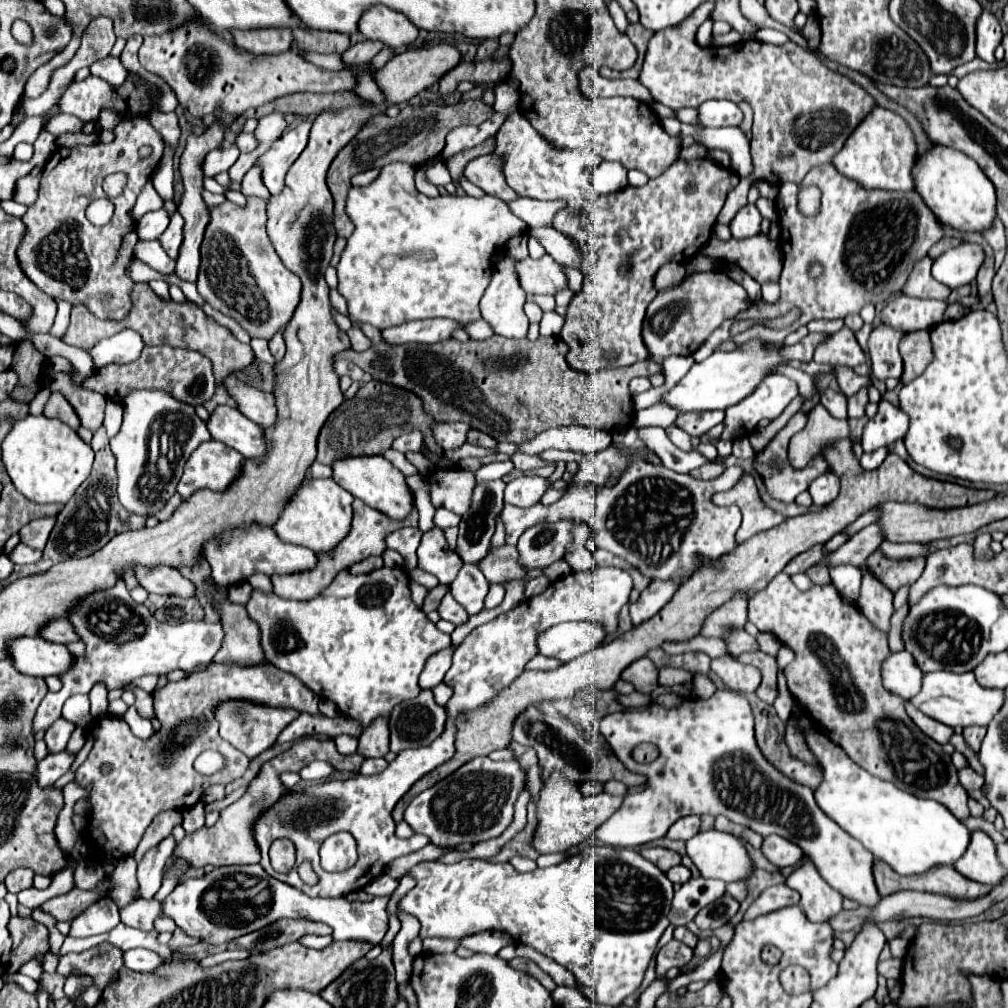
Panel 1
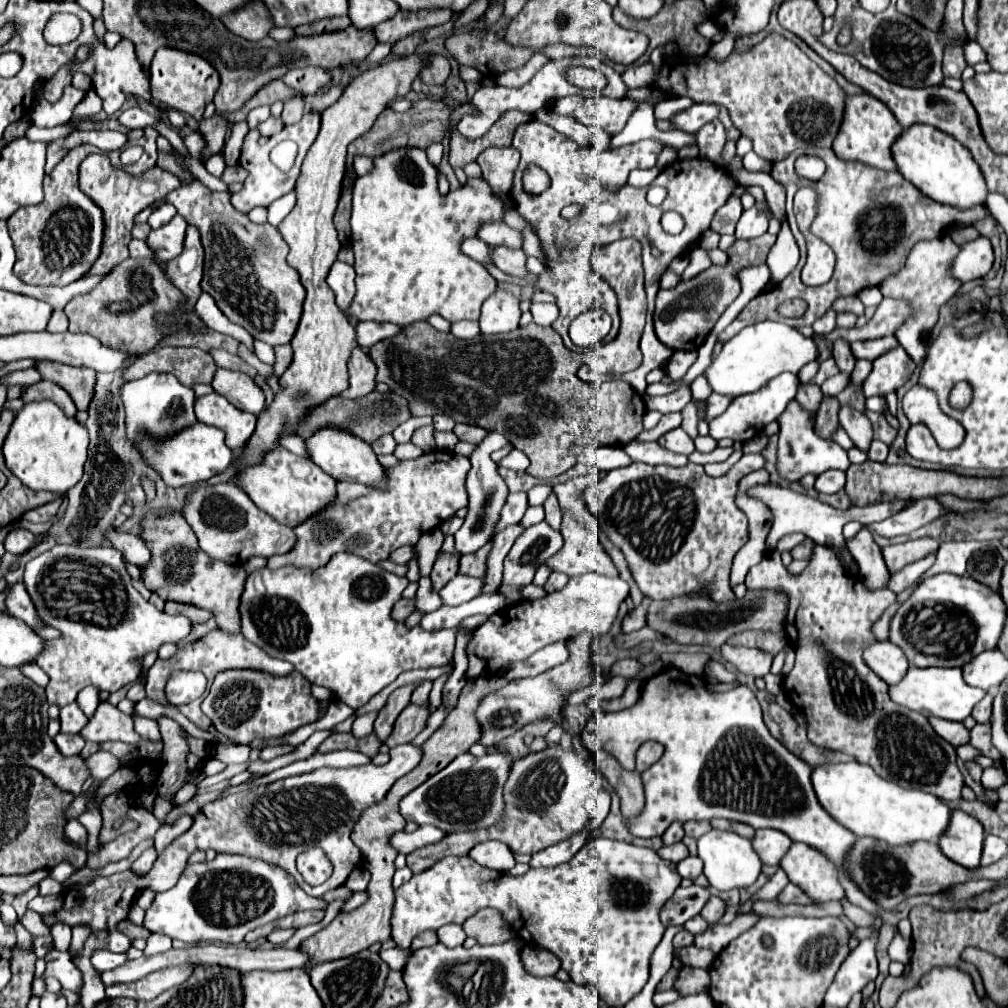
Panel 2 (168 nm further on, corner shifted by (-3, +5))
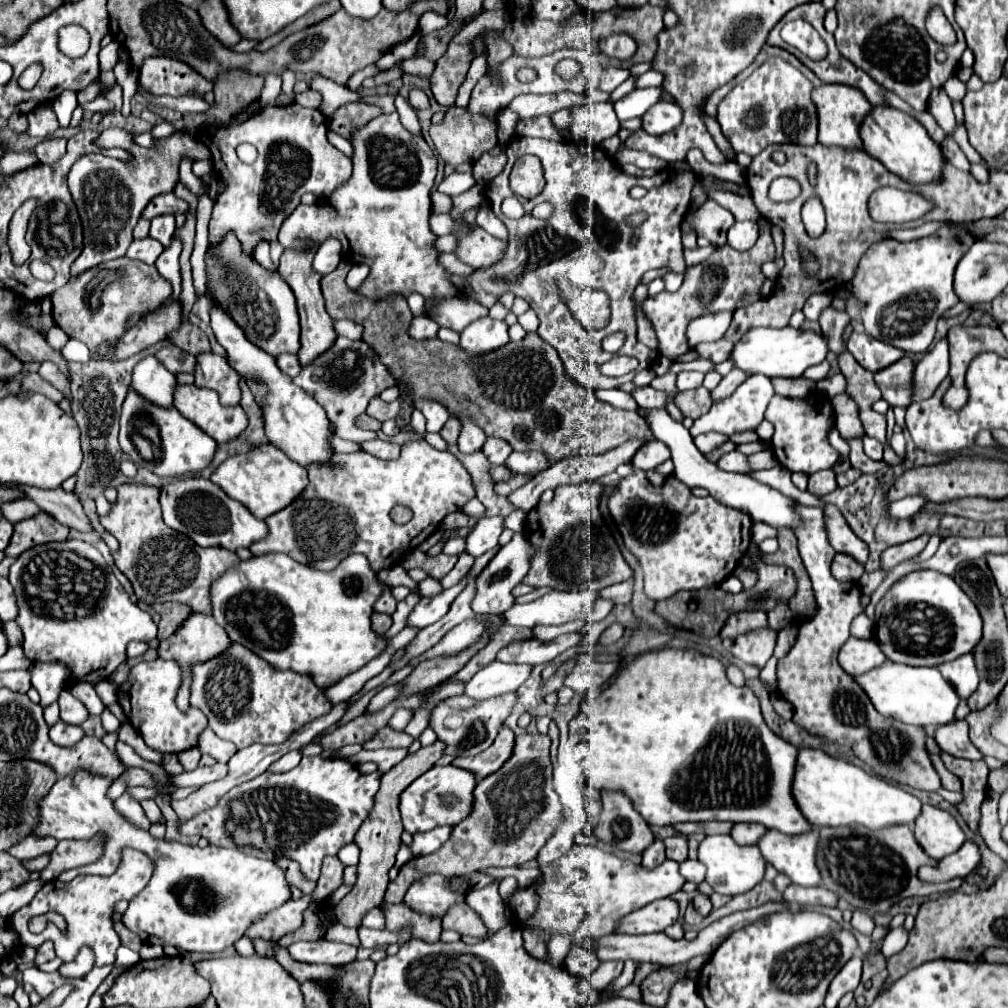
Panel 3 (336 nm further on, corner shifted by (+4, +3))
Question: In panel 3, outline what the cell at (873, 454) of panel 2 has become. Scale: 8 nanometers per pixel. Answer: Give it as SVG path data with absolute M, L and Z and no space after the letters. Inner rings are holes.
M863 437L863 449L865 449L865 453L867 453L871 459L875 459L875 461L883 459L883 443L879 443L877 439L873 439L873 437Z

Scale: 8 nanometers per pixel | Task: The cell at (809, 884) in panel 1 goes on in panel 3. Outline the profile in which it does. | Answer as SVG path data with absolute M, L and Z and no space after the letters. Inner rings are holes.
M819 827L797 837L777 833L769 829L761 841L757 841L763 857L783 875L791 877L793 883L803 887L817 887L821 883L819 869L815 865L815 847L819 839Z

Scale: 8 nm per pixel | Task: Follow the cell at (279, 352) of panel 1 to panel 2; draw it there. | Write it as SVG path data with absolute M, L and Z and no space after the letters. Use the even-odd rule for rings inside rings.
M280 345L280 347L274 347L274 353L276 353L274 373L280 377L280 371L284 371L288 367L288 363L292 361L292 347L290 345Z

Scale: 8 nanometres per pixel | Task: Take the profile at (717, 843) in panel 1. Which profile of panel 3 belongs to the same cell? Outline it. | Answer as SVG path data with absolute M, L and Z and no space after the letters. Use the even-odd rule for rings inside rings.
M709 835L699 843L699 861L707 867L707 883L721 895L747 893L763 881L767 861L757 845L737 845L729 835Z

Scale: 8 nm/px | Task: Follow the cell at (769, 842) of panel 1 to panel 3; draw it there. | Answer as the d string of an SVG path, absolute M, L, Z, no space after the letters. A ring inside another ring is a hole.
M735 823L729 835L731 835L739 845L755 845L765 831L767 831L767 829L765 829L763 825L757 825L757 823Z

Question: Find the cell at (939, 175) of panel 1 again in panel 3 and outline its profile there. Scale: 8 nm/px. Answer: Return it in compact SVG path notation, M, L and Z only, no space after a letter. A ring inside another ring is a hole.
M871 107L865 121L861 123L861 141L865 153L877 157L889 171L913 185L935 181L945 163L941 147L927 135L925 127L913 115L899 111L895 107Z

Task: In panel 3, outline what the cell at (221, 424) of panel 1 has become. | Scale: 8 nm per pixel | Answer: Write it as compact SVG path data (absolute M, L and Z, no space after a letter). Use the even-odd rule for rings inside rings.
M177 385L173 405L217 443L237 439L247 427L247 415L241 407L225 407L219 403L215 391L197 385Z

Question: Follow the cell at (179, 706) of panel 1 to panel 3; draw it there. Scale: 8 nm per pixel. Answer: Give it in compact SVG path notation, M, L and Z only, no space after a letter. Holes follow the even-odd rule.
M193 611L187 619L185 619L185 623L183 623L181 627L177 627L177 631L175 631L169 639L161 641L161 645L159 645L159 657L161 657L161 659L179 661L179 665L181 665L181 669L183 670L182 684L178 690L175 701L177 707L179 707L181 711L189 709L191 663L203 663L203 661L207 661L207 659L215 657L217 653L225 651L231 643L233 643L233 641L227 637L225 629L221 629L221 627L213 621L213 617L211 617L211 615L203 615L203 613L195 613L195 611Z

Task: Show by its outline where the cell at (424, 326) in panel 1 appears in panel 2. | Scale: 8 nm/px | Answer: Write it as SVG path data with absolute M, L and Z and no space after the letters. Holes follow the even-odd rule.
M360 321L356 325L356 335L358 335L358 345L362 347L372 347L382 339L400 335L402 327L396 323L376 323L376 321Z

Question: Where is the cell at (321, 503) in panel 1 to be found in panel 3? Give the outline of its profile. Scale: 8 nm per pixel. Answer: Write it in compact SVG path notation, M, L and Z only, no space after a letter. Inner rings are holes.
M263 445L259 449L251 449L249 453L225 459L211 473L209 481L219 485L229 497L243 503L257 519L269 517L287 507L309 485L307 469L285 457L285 453L281 453L275 445Z

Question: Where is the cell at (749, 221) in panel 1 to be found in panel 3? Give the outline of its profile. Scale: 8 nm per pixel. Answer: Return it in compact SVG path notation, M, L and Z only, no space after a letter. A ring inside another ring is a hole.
M741 221L741 223L735 223L733 229L729 229L727 243L737 251L747 251L755 245L757 237L759 237L757 223L755 221Z

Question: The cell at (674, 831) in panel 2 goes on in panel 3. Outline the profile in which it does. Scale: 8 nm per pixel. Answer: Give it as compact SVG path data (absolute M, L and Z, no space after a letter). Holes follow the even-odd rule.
M657 839L651 847L645 849L641 865L645 865L645 869L655 869L655 867L661 865L663 861L665 861L665 845L663 845L661 839Z

